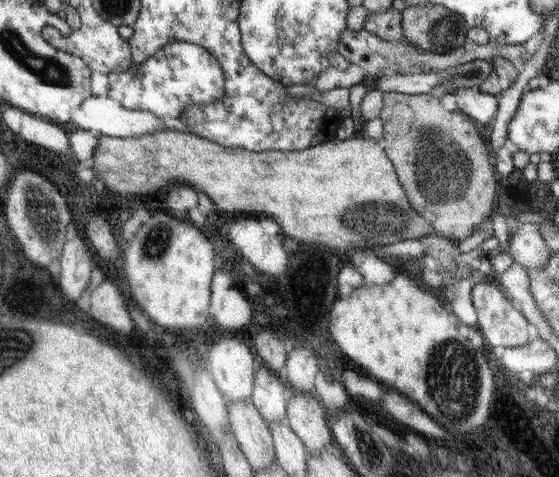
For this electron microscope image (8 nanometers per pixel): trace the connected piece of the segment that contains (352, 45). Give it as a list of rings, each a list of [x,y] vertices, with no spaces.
[[[346,29],[343,31],[341,39],[338,39],[338,47],[336,51],[344,56],[347,61],[355,63],[358,67],[361,67],[367,73],[370,78],[378,79],[385,75],[394,74],[414,74],[419,71],[419,67],[423,65],[426,69],[446,69],[448,67],[454,67],[468,63],[474,60],[486,60],[491,62],[494,57],[504,57],[509,62],[523,58],[526,54],[526,50],[522,44],[507,44],[507,45],[496,45],[488,43],[484,46],[466,42],[463,47],[458,47],[457,50],[453,50],[448,54],[438,54],[431,52],[424,52],[423,50],[416,51],[414,47],[406,45],[406,43],[396,43],[396,41],[386,41],[382,39],[378,34],[361,29],[359,31]]]

